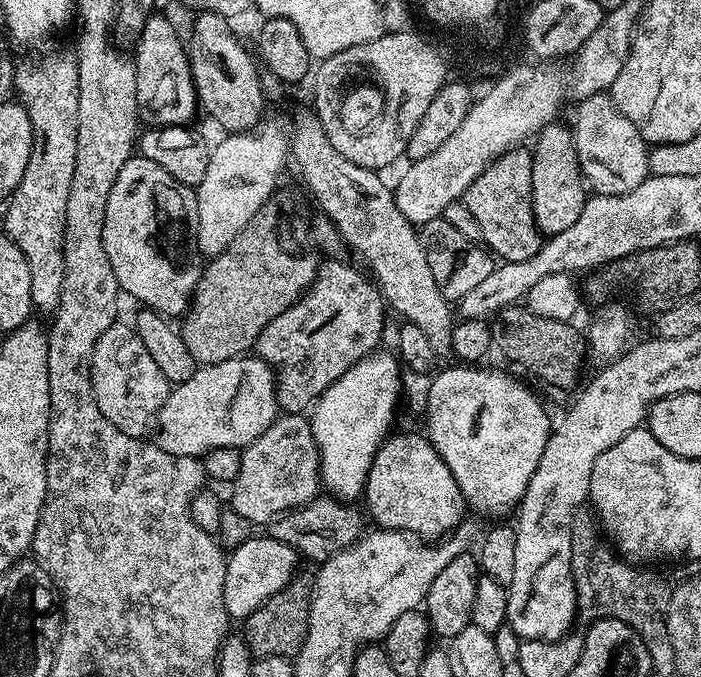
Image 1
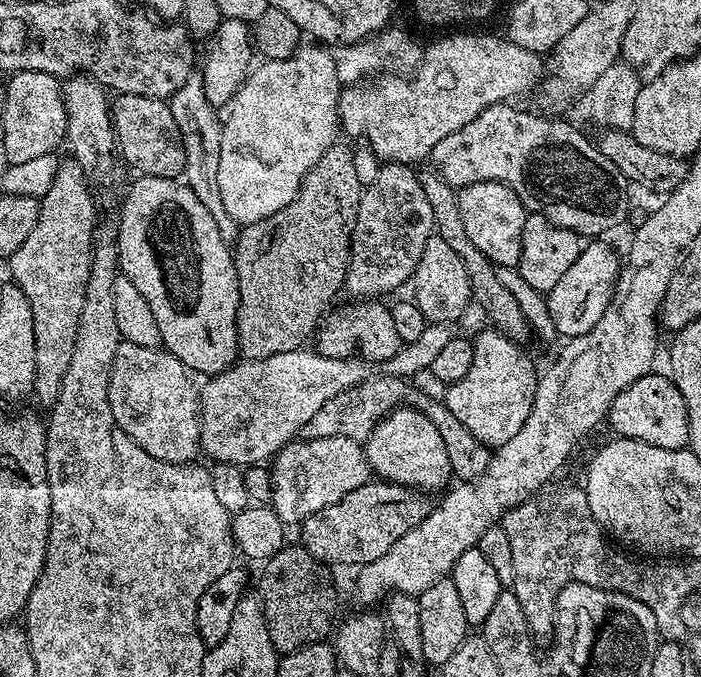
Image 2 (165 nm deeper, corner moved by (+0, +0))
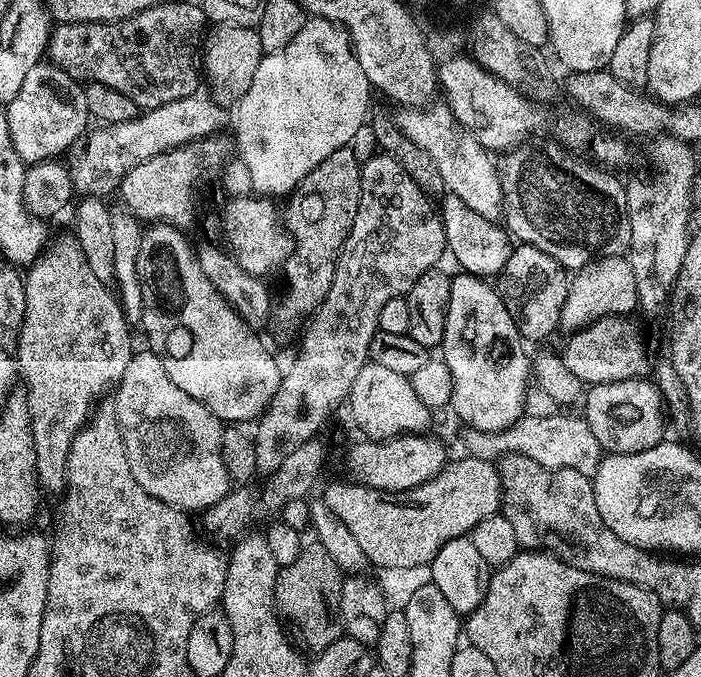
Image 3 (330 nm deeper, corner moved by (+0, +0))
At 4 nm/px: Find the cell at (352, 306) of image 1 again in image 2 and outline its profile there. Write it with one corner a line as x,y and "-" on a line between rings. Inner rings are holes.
364,298
359,302
352,302
349,308
344,308
341,312
335,312
319,325
314,344
320,355
343,360
357,356
361,360
369,360
372,364
381,364
398,354
402,345
398,330
394,326
391,307
387,303
384,305
384,302

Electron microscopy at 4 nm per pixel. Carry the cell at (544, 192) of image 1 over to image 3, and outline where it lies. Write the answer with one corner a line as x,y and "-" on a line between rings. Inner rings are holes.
517,243
510,254
510,262
506,262
500,282
499,294
506,310
510,310
516,319
520,335
525,341
544,340
552,331
560,328
570,276
558,261
546,254
546,250
538,250
532,244

